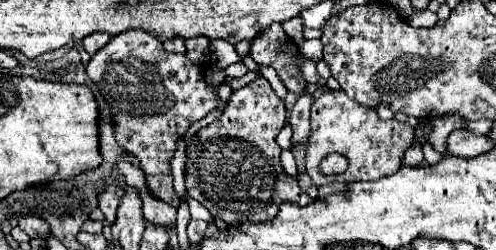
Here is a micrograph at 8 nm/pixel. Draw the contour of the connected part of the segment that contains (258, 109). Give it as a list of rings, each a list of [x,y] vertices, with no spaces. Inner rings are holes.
[[[255,78],[249,86],[235,90],[231,94],[231,102],[225,108],[225,112],[207,128],[197,132],[197,136],[191,138],[187,148],[187,172],[185,172],[185,186],[191,198],[207,206],[275,206],[285,200],[297,202],[297,204],[309,204],[311,198],[301,192],[295,178],[287,176],[283,172],[279,154],[281,148],[275,142],[277,134],[285,126],[285,106],[275,96],[271,84],[265,78]]]

